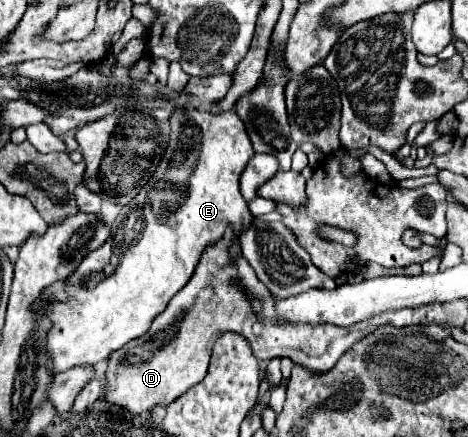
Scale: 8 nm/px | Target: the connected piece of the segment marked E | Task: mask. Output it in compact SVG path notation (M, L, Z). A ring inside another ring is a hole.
M186 105L172 113L168 147L150 183L122 207L106 243L92 251L68 279L48 285L44 295L32 305L34 311L40 311L52 321L46 343L50 373L62 373L78 365L96 365L106 361L112 351L118 351L128 341L146 335L154 317L166 309L168 301L192 277L204 247L220 239L228 225L232 225L236 233L246 227L250 213L238 183L252 157L254 147L246 133L246 125L234 111L210 113Z

